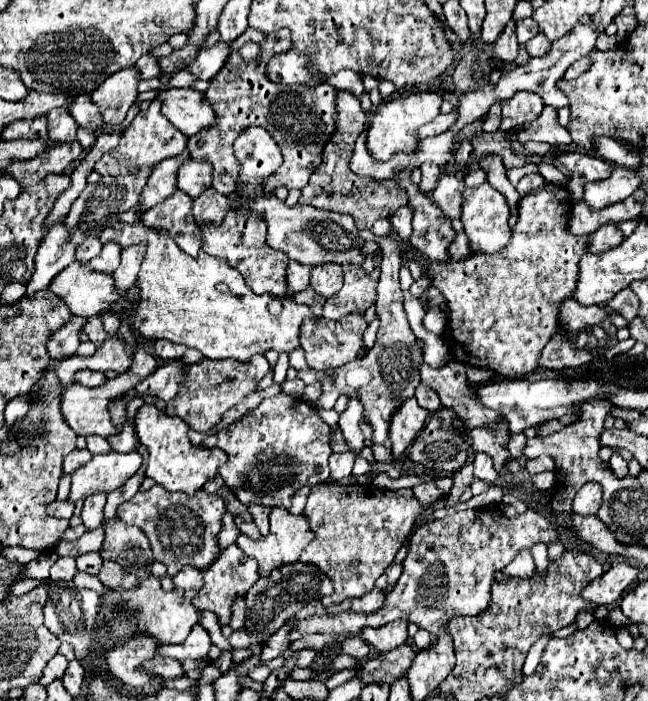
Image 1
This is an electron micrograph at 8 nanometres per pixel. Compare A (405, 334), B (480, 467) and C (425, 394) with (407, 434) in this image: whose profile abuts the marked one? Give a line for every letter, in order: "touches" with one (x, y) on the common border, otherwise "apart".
A: touches (391, 419)
B: apart
C: touches (422, 406)

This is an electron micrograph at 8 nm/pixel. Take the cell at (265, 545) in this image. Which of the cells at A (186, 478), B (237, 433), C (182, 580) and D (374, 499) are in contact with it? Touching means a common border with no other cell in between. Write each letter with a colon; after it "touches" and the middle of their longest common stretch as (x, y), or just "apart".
A: apart
B: touches (280, 506)
C: apart
D: touches (312, 533)

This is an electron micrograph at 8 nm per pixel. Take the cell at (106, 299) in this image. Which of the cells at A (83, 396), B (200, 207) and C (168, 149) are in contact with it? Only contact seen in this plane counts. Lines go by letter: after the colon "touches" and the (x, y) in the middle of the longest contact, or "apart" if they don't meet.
A: apart
B: apart
C: apart

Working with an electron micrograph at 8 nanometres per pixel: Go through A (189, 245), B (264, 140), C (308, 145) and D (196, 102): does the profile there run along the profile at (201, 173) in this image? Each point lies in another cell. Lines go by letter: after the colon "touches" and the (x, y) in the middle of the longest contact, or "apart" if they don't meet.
A: touches (185, 193)
B: apart
C: touches (209, 162)
D: apart

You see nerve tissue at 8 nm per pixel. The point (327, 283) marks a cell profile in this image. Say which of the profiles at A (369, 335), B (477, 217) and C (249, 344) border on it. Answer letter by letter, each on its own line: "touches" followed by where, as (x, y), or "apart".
A: apart
B: apart
C: apart

